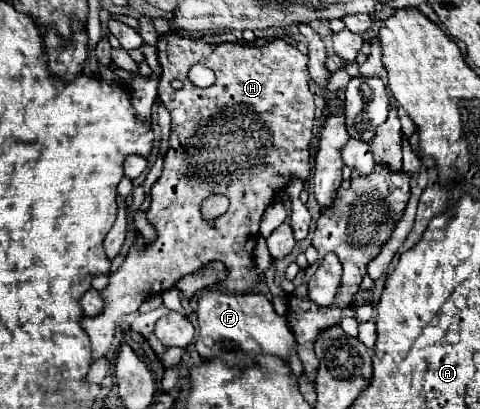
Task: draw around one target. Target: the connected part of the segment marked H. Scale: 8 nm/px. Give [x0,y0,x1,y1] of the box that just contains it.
[81,34,315,360]

